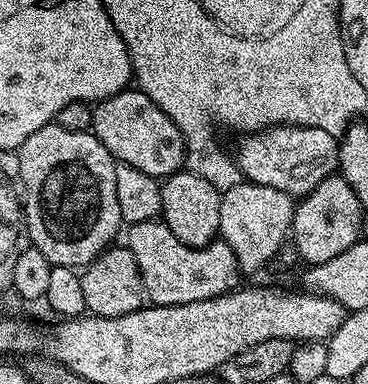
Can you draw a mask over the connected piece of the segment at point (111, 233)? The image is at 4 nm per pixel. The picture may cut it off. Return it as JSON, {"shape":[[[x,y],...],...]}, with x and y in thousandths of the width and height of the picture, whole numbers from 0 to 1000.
{"shape":[[[133,323],[103,333],[92,354],[60,372],[49,393],[54,474],[60,477],[60,544],[71,620],[125,667],[144,693],[226,698],[318,628],[315,607],[332,599],[321,542],[321,500],[310,482],[310,448],[321,430],[304,398],[261,362],[261,352],[226,339],[190,344],[179,333]]]}

